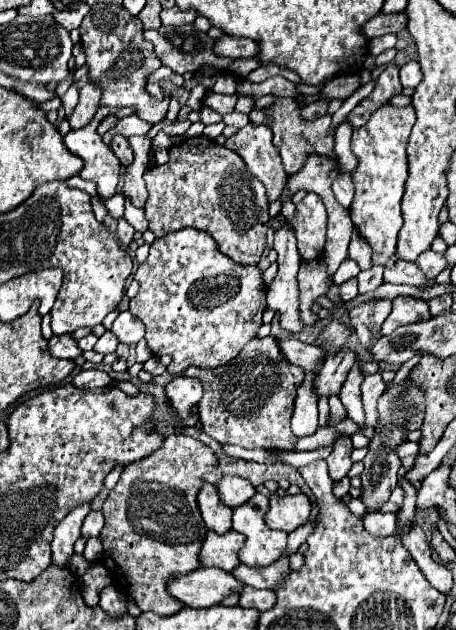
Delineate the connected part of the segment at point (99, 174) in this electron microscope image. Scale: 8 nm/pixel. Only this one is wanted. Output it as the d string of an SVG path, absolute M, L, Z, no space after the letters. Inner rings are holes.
M102 106L98 108L94 120L92 120L90 124L86 124L86 126L80 128L80 130L70 130L68 134L62 136L64 146L66 146L72 154L76 154L76 156L80 156L80 158L84 160L84 168L82 168L80 176L86 178L86 180L94 180L96 186L98 186L98 194L100 194L102 198L114 196L116 184L118 184L120 162L116 162L116 156L114 156L112 150L102 142L102 136L96 132L96 128L98 128L100 121L108 115L113 115L120 119L133 113L134 110L132 110L132 108L106 108L106 106Z

